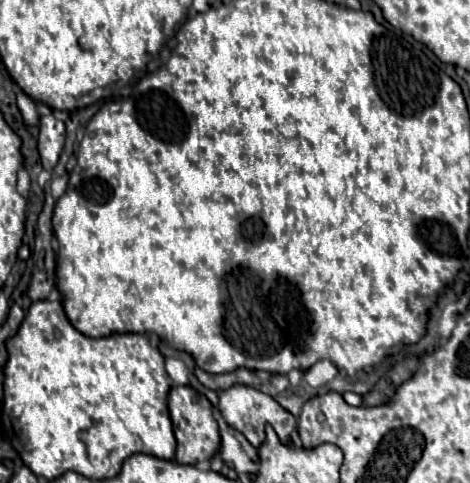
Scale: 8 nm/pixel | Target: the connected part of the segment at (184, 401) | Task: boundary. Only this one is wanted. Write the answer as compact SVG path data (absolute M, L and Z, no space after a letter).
M173 386L169 392L169 416L173 422L173 432L177 438L177 454L175 460L179 464L197 464L201 460L209 460L219 448L219 430L213 418L211 402L191 386Z

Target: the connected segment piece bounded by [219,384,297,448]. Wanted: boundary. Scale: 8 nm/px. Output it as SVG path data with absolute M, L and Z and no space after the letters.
M235 384L229 390L219 394L219 410L221 410L225 422L229 426L233 426L235 430L239 430L249 440L249 444L255 448L259 448L261 442L265 442L265 424L271 424L273 430L277 432L277 436L281 438L281 442L285 442L285 444L291 444L291 436L297 428L297 418L289 410L285 410L281 404L277 404L271 396L267 396L255 388L249 388L249 386L241 386L241 384Z

